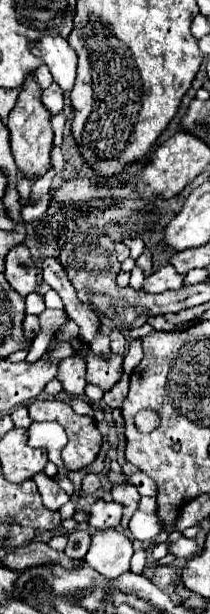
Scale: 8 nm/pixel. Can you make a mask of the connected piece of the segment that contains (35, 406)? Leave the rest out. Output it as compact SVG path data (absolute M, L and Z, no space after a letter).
M33 401L29 403L29 417L33 421L55 421L65 429L69 445L63 449L61 459L67 471L79 471L95 461L103 435L91 417L77 415L61 401Z

